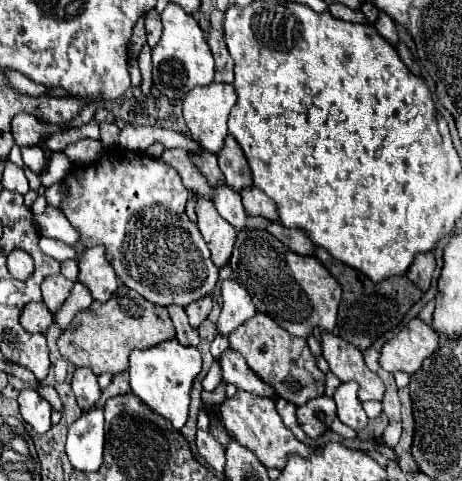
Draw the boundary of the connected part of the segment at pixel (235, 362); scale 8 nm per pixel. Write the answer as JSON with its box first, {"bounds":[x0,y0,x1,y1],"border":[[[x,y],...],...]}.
{"bounds":[220,349,274,397],"border":[[[226,349],[220,359],[220,369],[222,369],[222,379],[226,383],[236,385],[238,389],[256,393],[256,395],[264,395],[264,397],[272,397],[274,391],[270,385],[266,385],[264,381],[258,381],[258,377],[254,375],[254,371],[250,371],[250,367],[246,365],[246,361],[242,359],[242,355],[234,349]]]}

